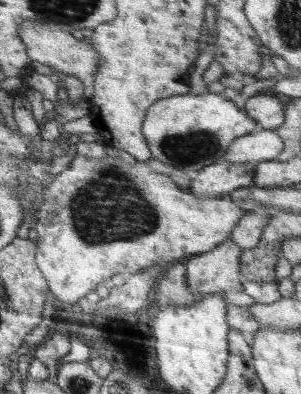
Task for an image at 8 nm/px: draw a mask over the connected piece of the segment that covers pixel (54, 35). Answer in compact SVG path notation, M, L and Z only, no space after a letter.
M26 20L21 23L20 38L25 43L28 55L32 61L41 62L65 75L75 76L84 85L83 95L85 100L93 96L95 77L97 76L97 70L101 66L101 55L94 50L92 45L84 40L76 39L71 33L66 33L50 25L40 26L40 24L32 20Z

